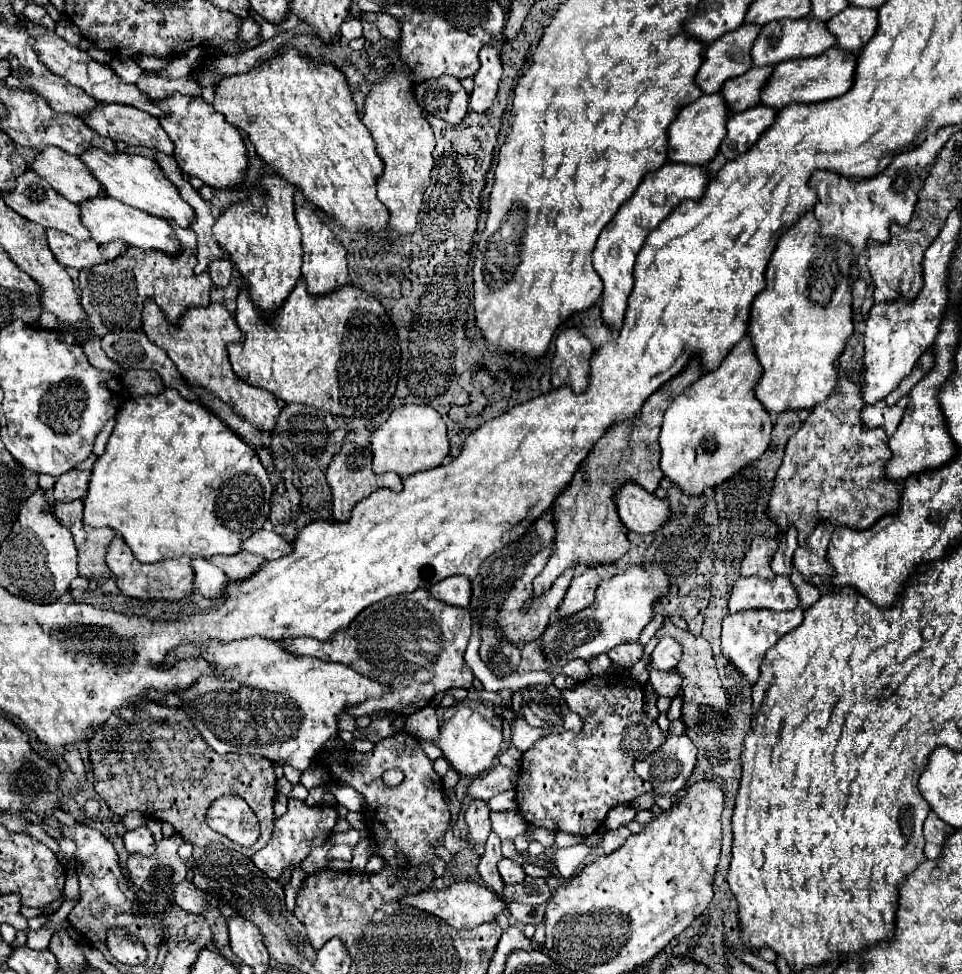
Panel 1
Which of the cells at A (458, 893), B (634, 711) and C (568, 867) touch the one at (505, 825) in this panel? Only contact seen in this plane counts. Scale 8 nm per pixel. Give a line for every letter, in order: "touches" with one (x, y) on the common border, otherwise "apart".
A: apart
B: touches (522, 816)
C: apart

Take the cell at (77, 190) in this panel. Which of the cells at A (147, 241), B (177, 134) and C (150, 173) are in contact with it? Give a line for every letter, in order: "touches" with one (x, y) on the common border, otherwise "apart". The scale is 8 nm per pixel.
A: touches (92, 197)
B: apart
C: touches (91, 174)

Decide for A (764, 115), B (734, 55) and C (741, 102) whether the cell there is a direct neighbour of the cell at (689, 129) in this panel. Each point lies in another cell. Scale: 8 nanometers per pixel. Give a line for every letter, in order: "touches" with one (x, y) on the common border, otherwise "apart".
A: touches (725, 133)
B: touches (710, 94)
C: touches (724, 104)

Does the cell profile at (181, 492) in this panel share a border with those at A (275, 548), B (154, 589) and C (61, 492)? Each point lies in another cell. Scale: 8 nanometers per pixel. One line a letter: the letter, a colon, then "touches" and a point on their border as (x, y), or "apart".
A: touches (248, 536)
B: touches (146, 562)
C: touches (88, 484)

